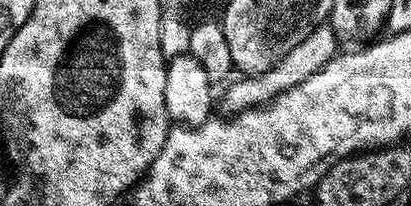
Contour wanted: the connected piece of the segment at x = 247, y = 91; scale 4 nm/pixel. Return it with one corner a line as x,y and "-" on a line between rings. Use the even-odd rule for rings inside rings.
321,24
313,30
311,34
308,34
295,49
285,54
280,62
272,67
271,70
268,70
267,73
257,76
244,76
238,78
239,81
232,80
224,88
226,91
222,99
220,96
220,112
228,117
230,115
237,115
241,111
269,103
275,96
278,96
279,93
283,93
287,89
299,85
300,82
307,80
312,74
317,73
323,65
329,63
333,58
336,58
339,51
337,46
339,46
339,40
333,28
328,24

